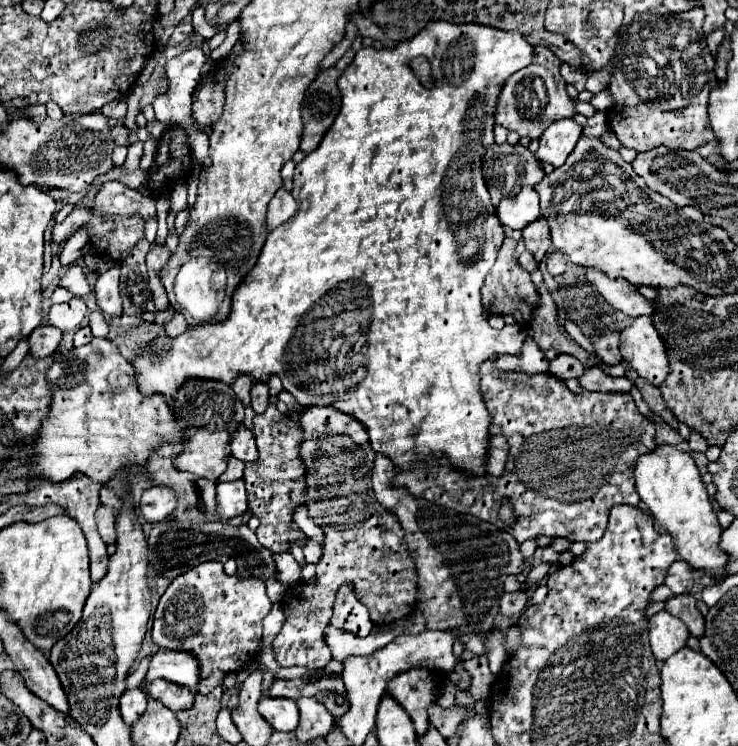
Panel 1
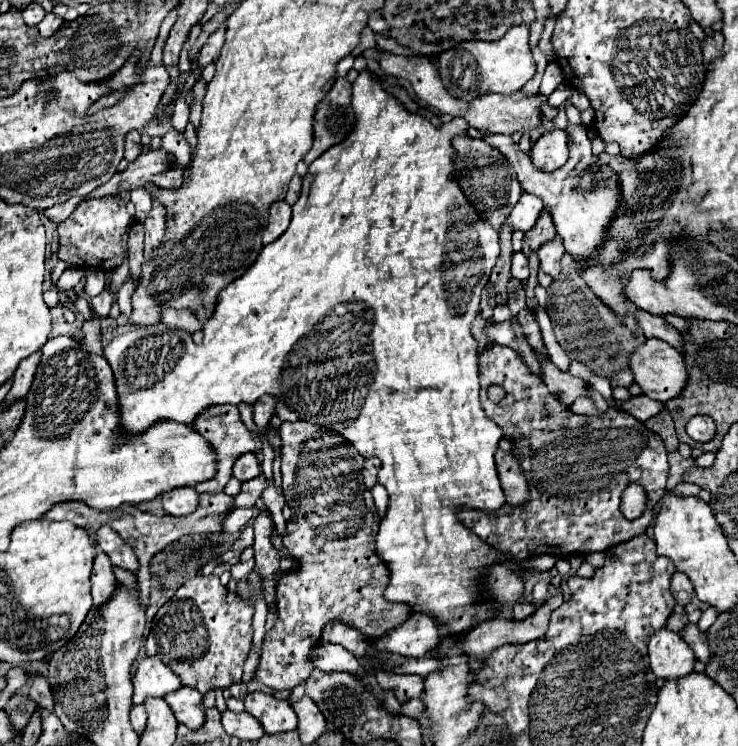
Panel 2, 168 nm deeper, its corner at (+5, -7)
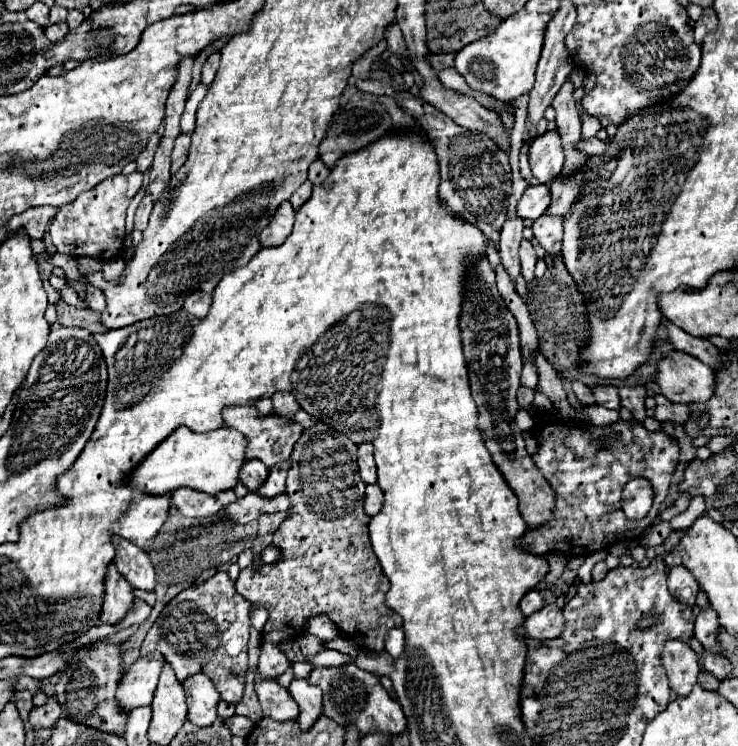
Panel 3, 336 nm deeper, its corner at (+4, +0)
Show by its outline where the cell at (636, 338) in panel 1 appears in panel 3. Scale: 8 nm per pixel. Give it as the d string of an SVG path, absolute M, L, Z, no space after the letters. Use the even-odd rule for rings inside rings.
M671 351L657 363L655 383L661 395L673 403L707 401L713 393L715 373L699 359L683 351Z

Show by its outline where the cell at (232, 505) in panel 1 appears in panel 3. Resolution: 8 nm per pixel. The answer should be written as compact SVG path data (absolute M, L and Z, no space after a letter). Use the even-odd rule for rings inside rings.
M283 461L279 465L273 465L269 469L269 475L265 479L265 483L255 491L261 497L275 497L281 495L285 491L285 477L287 477L287 469L289 469L289 461Z

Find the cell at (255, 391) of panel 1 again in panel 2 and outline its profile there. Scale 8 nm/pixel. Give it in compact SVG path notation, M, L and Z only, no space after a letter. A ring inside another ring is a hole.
M262 396L254 404L254 422L256 426L268 426L270 418L276 414L276 398L274 396Z

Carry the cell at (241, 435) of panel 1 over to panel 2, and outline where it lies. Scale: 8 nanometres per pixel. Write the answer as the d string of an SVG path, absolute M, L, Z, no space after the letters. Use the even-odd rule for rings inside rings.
M244 454L236 460L234 464L234 478L238 478L240 482L246 480L254 480L254 476L260 474L260 462L254 454Z

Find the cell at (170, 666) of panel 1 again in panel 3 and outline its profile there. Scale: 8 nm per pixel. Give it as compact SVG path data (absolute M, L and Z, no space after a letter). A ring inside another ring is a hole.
M153 651L145 657L139 657L125 671L117 689L117 701L125 711L131 711L141 705L151 705L153 691L163 671L163 665L165 657L159 651Z

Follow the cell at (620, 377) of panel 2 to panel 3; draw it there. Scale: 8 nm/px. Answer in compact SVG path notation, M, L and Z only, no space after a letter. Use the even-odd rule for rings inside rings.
M633 385L633 387L619 387L621 405L627 407L637 421L643 421L647 417L645 413L645 387Z

